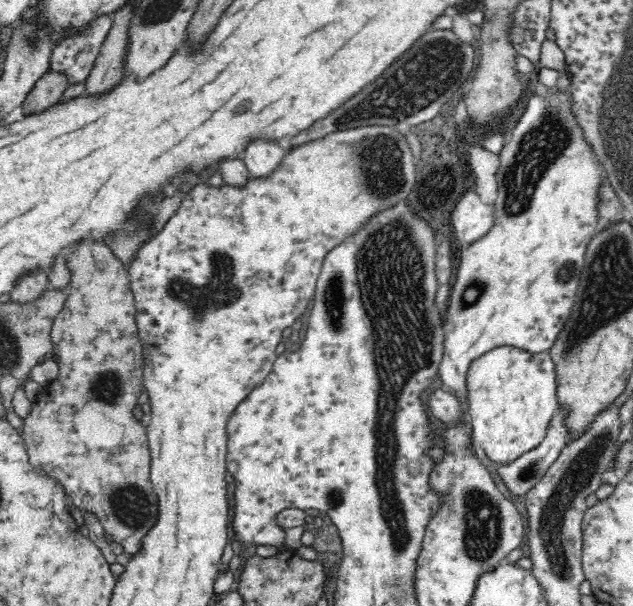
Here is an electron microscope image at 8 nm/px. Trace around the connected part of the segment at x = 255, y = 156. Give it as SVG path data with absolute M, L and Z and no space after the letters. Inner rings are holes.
M257 139L255 143L249 143L243 151L247 169L253 177L265 177L269 175L277 165L285 151L279 143L263 143L263 139Z

